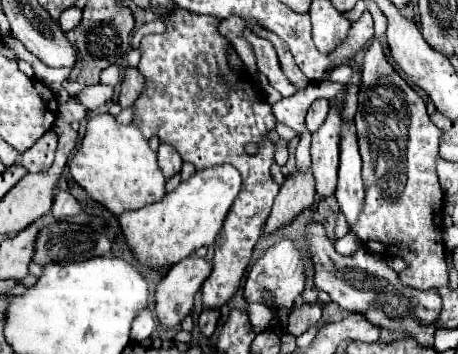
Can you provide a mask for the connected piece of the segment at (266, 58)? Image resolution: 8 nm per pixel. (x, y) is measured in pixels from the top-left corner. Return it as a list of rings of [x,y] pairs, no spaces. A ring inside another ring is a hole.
[[[246,30],[244,36],[246,36],[246,40],[254,46],[258,72],[265,75],[269,83],[272,84],[282,96],[292,96],[292,94],[296,94],[296,86],[284,76],[277,53],[271,42],[256,36],[256,34],[252,34],[250,30]]]

